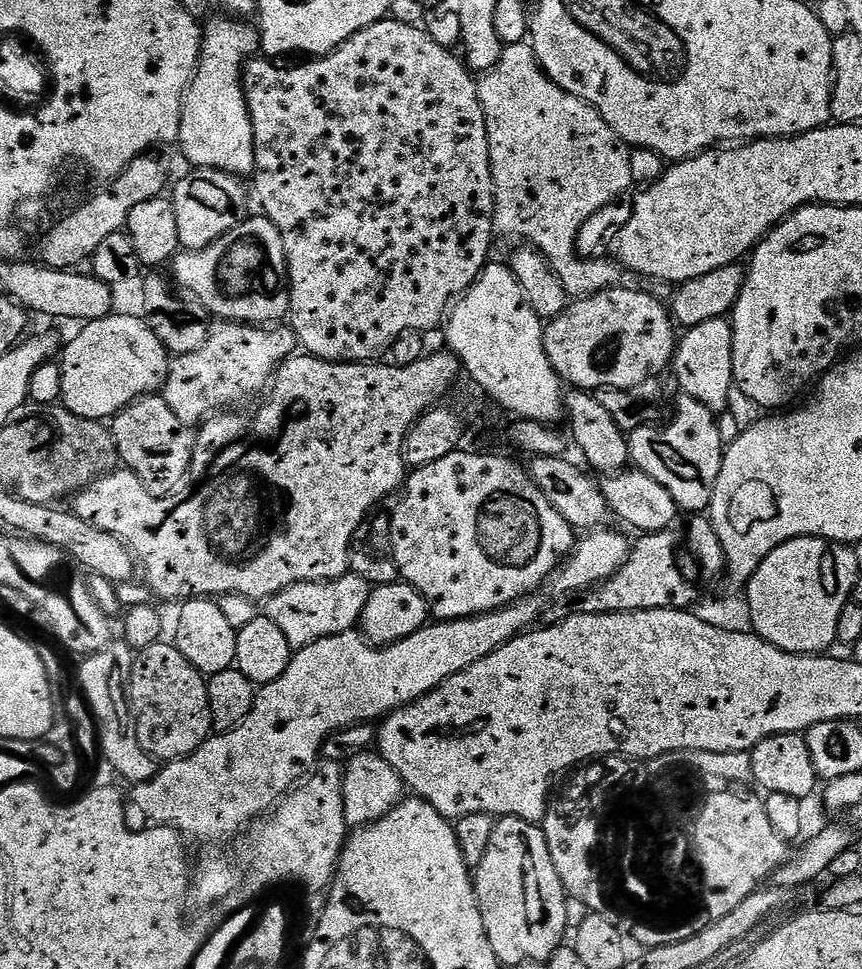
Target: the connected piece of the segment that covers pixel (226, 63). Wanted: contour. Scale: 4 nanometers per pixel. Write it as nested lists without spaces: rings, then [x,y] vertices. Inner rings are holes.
[[[224,18],[228,20],[207,21],[202,32],[202,47],[200,50],[200,65],[196,68],[196,76],[192,85],[184,93],[184,109],[180,123],[180,139],[178,148],[184,151],[186,159],[192,163],[193,169],[213,168],[219,172],[229,172],[232,176],[248,178],[255,173],[254,130],[252,116],[248,113],[248,99],[244,96],[243,74],[246,61],[257,55],[260,48],[260,34],[251,23],[240,18]]]

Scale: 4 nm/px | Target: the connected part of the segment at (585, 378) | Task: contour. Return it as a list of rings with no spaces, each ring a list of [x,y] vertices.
[[[617,286],[615,288],[608,288],[605,292],[596,292],[593,296],[577,299],[575,302],[569,303],[568,308],[561,316],[555,316],[553,320],[547,321],[544,329],[546,354],[550,358],[554,370],[559,374],[561,381],[563,381],[565,385],[571,386],[576,390],[595,390],[598,388],[630,388],[636,390],[644,386],[640,384],[646,383],[651,376],[658,375],[663,368],[667,369],[669,365],[671,365],[676,355],[678,328],[672,319],[669,305],[665,303],[665,301],[663,304],[662,301],[655,300],[648,292],[635,292],[632,288],[624,287],[625,286]]]

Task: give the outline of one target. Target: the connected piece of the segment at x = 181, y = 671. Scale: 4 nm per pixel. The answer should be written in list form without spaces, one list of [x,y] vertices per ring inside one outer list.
[[[175,643],[152,644],[133,659],[126,695],[138,742],[157,761],[180,760],[194,754],[213,735],[205,677],[176,649]]]

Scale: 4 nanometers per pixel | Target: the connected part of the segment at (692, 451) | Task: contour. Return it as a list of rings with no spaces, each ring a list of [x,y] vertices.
[[[681,395],[676,404],[676,417],[665,428],[645,426],[635,428],[628,436],[631,463],[650,478],[654,478],[674,498],[685,513],[700,514],[709,507],[715,482],[724,461],[726,440],[720,437],[717,417],[702,402]]]

